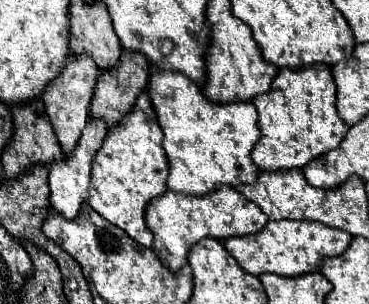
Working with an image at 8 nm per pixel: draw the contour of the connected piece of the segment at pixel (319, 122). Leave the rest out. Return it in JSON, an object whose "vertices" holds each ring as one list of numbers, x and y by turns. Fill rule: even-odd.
{"vertices":[[306,67,304,71,280,69,274,79,274,89,270,89,266,95,260,95,258,99,252,99,252,103,258,111,258,127,262,131,260,141,252,149,252,161,260,171,302,169,320,155,336,149,348,133,346,123,342,123,336,113,336,83,330,69,326,67]]}

